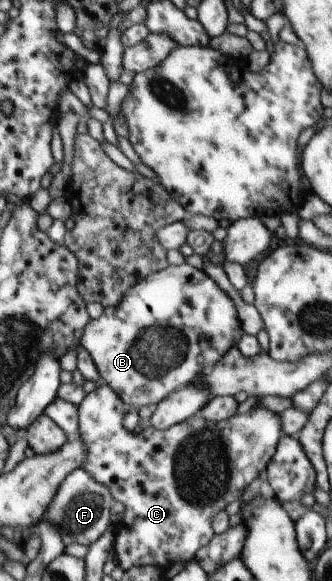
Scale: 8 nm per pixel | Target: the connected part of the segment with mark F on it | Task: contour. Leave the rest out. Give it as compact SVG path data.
M80 468L74 470L60 484L56 496L49 503L48 510L45 511L45 520L48 521L58 533L63 545L79 544L88 546L94 543L106 530L108 530L108 516L110 516L110 506L114 502L109 488L99 483L90 472Z

